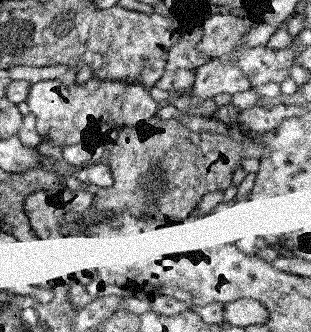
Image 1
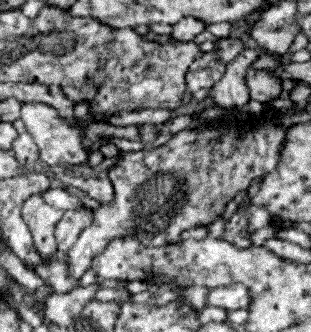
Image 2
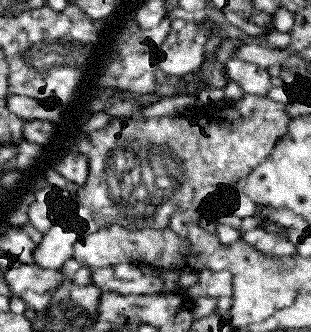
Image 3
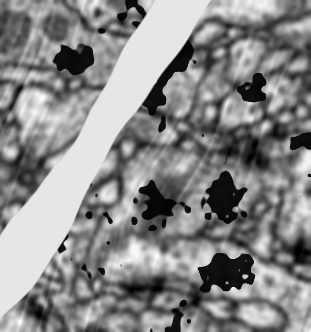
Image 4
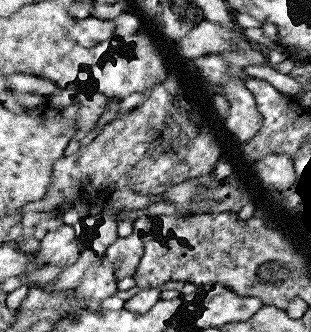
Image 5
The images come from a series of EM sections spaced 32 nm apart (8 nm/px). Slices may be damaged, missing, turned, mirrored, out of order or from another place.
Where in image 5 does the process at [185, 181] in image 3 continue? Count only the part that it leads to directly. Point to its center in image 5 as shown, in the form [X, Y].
[176, 135]

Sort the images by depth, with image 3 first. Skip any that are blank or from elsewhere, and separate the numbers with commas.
3, 2, 5, 4, 1

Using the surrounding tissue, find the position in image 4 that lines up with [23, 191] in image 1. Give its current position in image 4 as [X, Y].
[0, 204]

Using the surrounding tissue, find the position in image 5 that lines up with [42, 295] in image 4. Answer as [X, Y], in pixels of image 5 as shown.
[274, 63]

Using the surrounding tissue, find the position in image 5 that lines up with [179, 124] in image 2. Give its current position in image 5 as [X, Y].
[146, 200]

